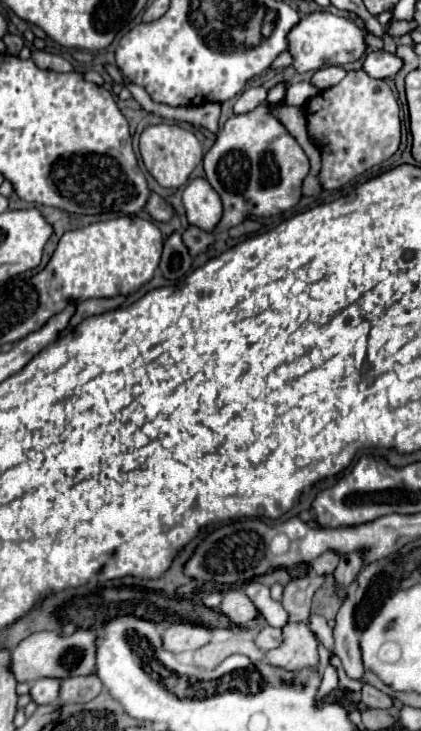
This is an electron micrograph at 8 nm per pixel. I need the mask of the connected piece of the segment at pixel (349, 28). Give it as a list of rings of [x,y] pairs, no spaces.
[[[314,11],[308,13],[292,27],[288,33],[288,53],[292,55],[294,63],[292,67],[296,73],[306,73],[306,71],[318,71],[328,65],[346,65],[364,55],[364,31],[354,25],[352,19],[334,15],[330,11]]]

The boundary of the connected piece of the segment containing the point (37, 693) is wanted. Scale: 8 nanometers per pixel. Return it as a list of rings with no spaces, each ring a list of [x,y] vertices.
[[[38,679],[30,687],[30,697],[36,705],[54,705],[58,703],[58,689],[60,689],[60,679]]]

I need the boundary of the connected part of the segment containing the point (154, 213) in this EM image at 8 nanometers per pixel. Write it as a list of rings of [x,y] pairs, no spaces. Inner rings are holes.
[[[150,193],[148,203],[146,203],[146,211],[148,211],[148,215],[150,215],[154,221],[160,221],[160,223],[170,221],[172,215],[174,215],[174,211],[172,211],[172,207],[166,203],[166,199],[162,199],[162,197],[156,195],[156,193]]]

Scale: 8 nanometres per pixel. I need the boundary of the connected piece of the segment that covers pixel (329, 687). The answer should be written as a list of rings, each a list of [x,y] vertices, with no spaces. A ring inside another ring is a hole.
[[[332,667],[324,669],[324,673],[322,673],[322,683],[320,683],[317,698],[322,700],[324,697],[328,696],[337,689],[338,675],[336,675],[336,671],[334,671]]]

